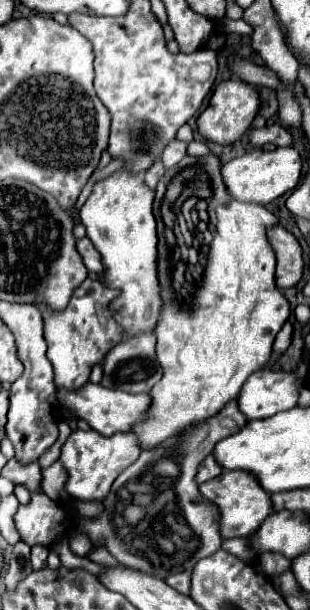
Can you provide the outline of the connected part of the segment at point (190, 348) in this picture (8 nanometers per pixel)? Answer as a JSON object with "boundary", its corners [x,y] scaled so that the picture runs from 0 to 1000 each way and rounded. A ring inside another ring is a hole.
{"boundary":[[[671,252],[671,256],[652,256],[652,259],[594,256],[581,262],[581,269],[535,279],[535,285],[516,292],[516,298],[503,305],[497,354],[503,354],[503,364],[510,364],[510,462],[516,462],[516,475],[523,475],[523,515],[516,515],[516,525],[510,525],[510,534],[503,534],[497,548],[510,554],[503,577],[510,577],[510,590],[529,603],[529,616],[497,633],[497,639],[484,639],[484,652],[490,652],[484,672],[465,679],[458,689],[445,689],[445,695],[426,698],[426,708],[439,711],[445,731],[458,738],[516,731],[529,725],[529,718],[555,718],[561,711],[581,711],[581,705],[600,705],[626,695],[645,695],[665,685],[684,685],[690,679],[703,679],[729,666],[729,659],[768,652],[768,643],[774,643],[781,630],[794,626],[794,620],[813,610],[858,600],[858,593],[871,587],[871,577],[877,577],[877,561],[884,561],[890,548],[903,544],[910,531],[935,518],[935,498],[884,466],[884,433],[890,433],[890,426],[884,426],[884,413],[877,413],[877,407],[858,393],[858,374],[897,367],[897,361],[852,338],[761,331],[755,325],[742,325],[742,318],[735,318],[735,311],[716,298],[716,289],[710,289],[710,266],[690,252]]]}

